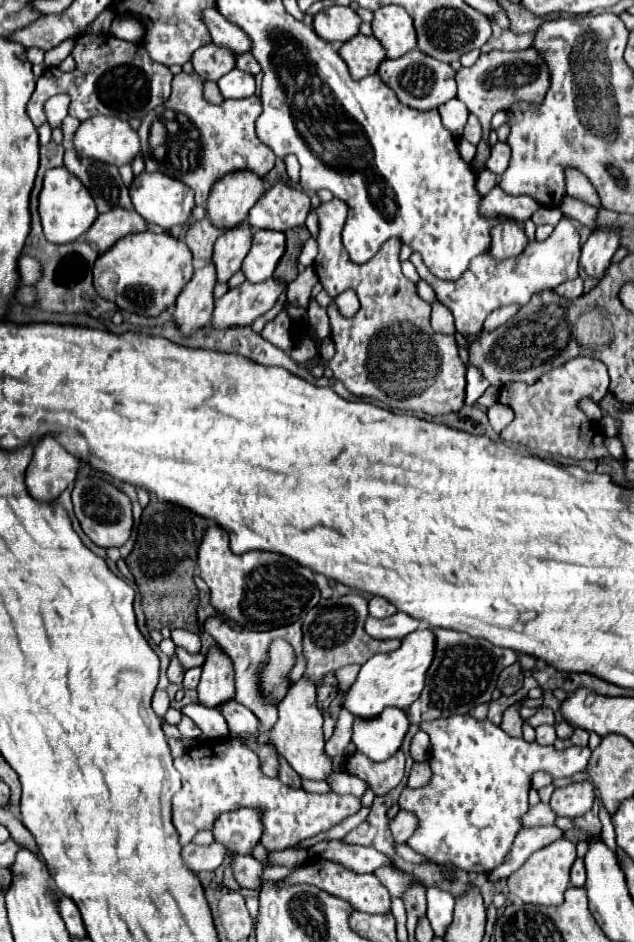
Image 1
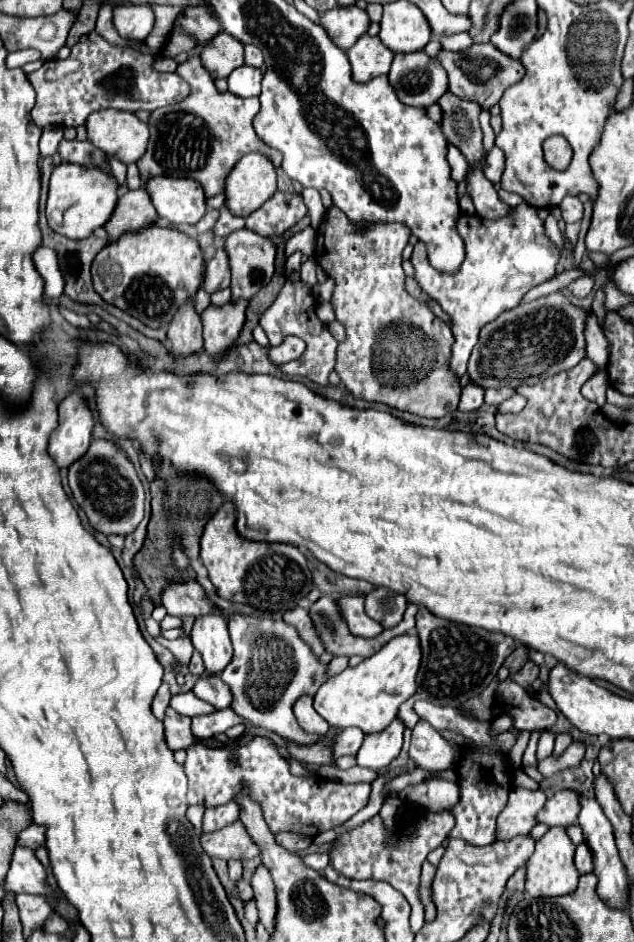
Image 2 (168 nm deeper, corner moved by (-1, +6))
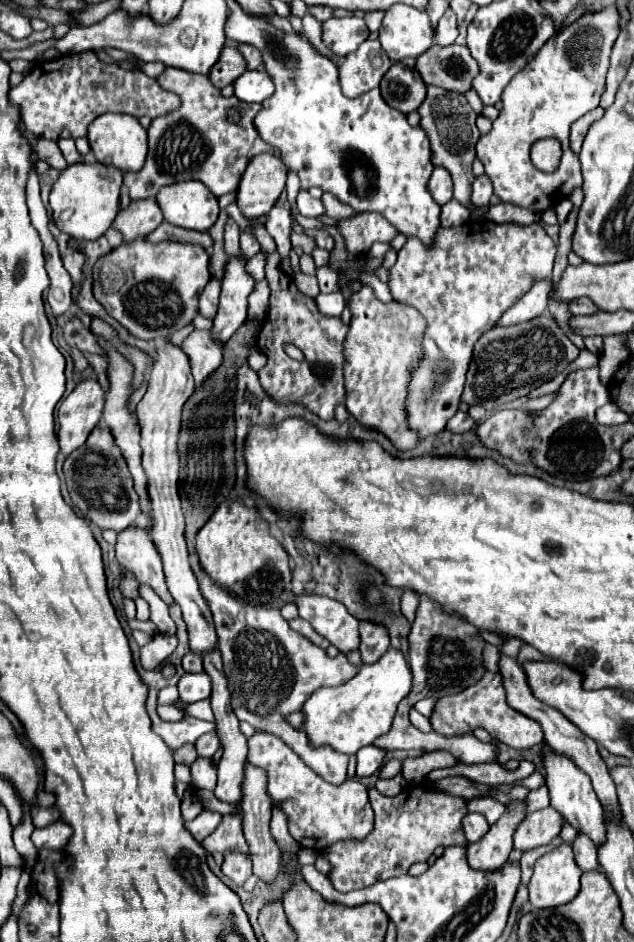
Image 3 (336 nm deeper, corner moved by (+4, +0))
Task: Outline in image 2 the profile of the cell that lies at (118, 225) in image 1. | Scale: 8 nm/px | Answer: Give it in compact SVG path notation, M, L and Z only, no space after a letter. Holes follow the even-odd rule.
M141 187L137 191L127 191L119 197L113 215L105 223L105 231L109 235L109 241L115 241L121 237L121 233L153 225L157 219L159 217L155 213L155 207L149 201L147 191Z

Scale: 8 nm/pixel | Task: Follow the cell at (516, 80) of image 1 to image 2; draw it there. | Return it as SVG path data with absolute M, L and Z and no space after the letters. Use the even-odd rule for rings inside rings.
M475 43L473 47L459 51L459 53L443 49L437 59L441 61L441 65L447 71L449 91L461 99L479 103L481 109L491 109L493 105L497 105L501 95L505 93L505 89L515 85L525 75L525 67L523 67L523 63L519 63L519 59L513 59L513 57L497 51L495 47L491 47L491 43Z

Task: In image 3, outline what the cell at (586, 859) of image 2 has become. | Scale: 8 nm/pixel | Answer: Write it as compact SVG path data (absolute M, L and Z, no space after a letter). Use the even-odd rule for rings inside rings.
M578 833L578 835L576 835L576 841L572 843L572 847L574 847L576 863L580 865L582 871L594 871L594 869L598 869L596 845L594 845L594 841L592 841L588 835Z

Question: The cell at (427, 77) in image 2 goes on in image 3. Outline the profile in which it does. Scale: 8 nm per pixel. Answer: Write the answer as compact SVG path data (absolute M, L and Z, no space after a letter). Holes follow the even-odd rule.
M394 63L388 69L384 81L380 81L380 91L384 101L402 113L416 111L426 97L426 85L422 77L400 63Z

